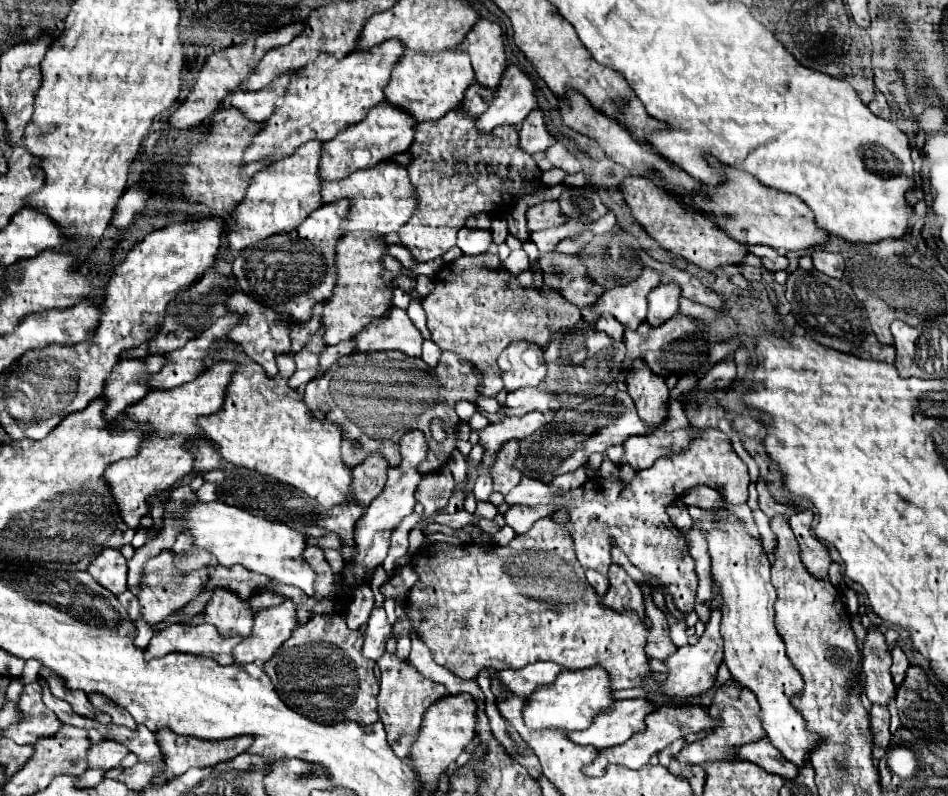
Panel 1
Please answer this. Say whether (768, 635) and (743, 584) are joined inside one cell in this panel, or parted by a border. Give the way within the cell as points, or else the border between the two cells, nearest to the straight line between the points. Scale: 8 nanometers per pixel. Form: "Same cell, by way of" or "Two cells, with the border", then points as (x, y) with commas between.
Same cell, by way of (752, 610)

